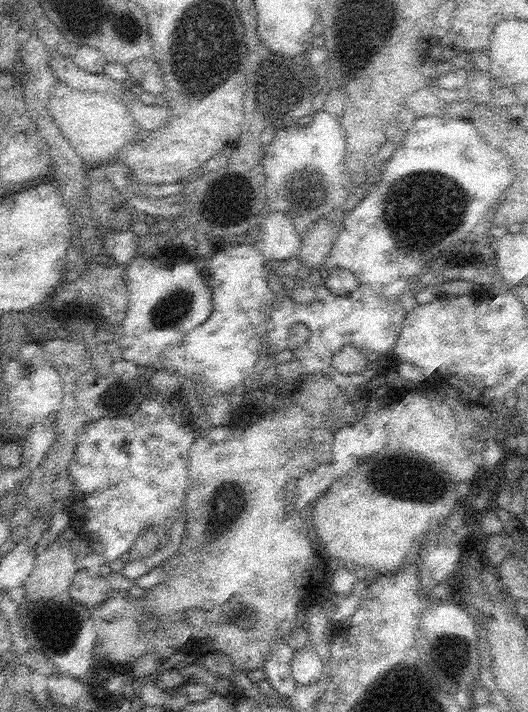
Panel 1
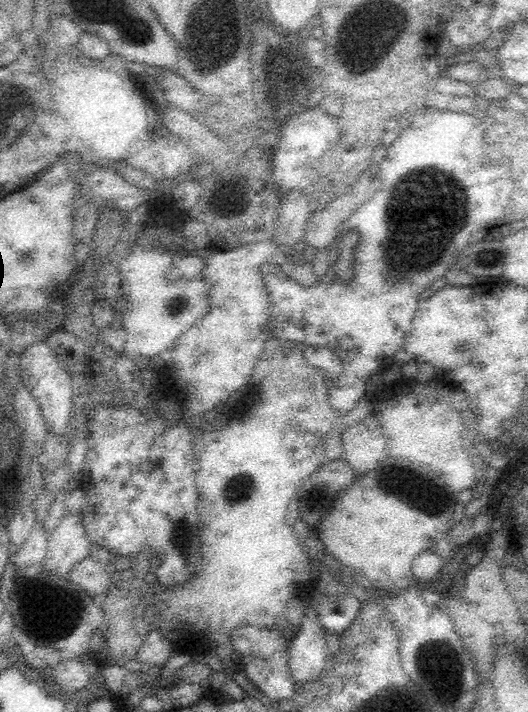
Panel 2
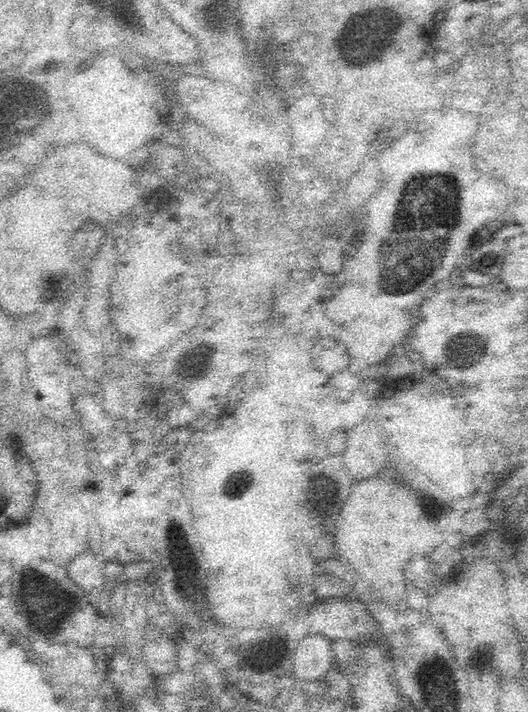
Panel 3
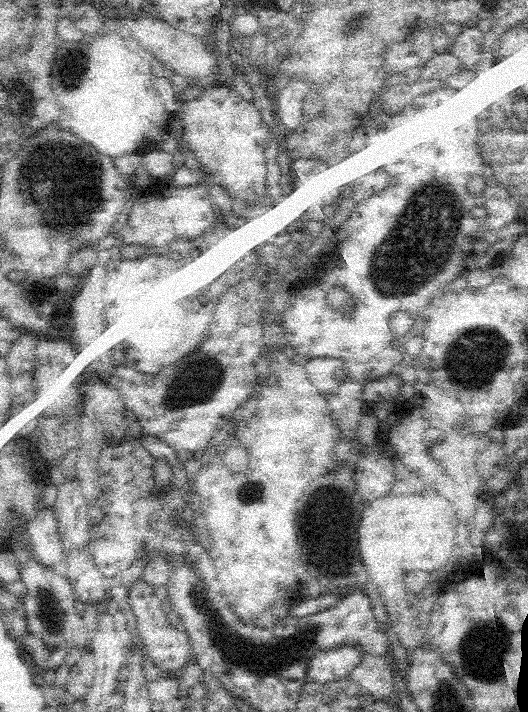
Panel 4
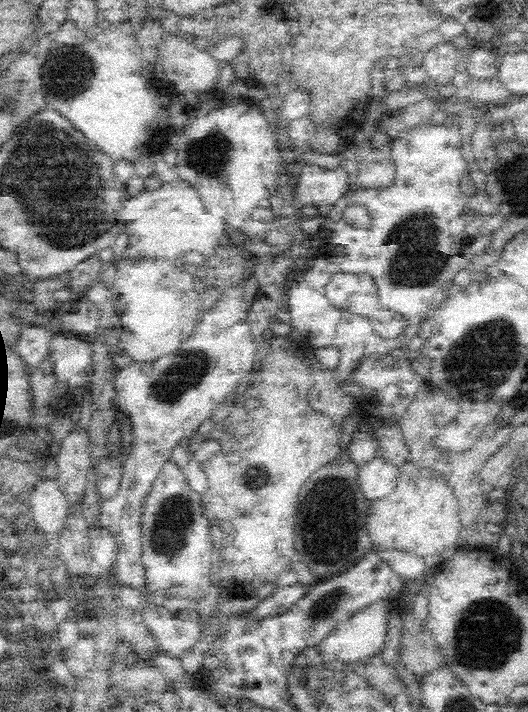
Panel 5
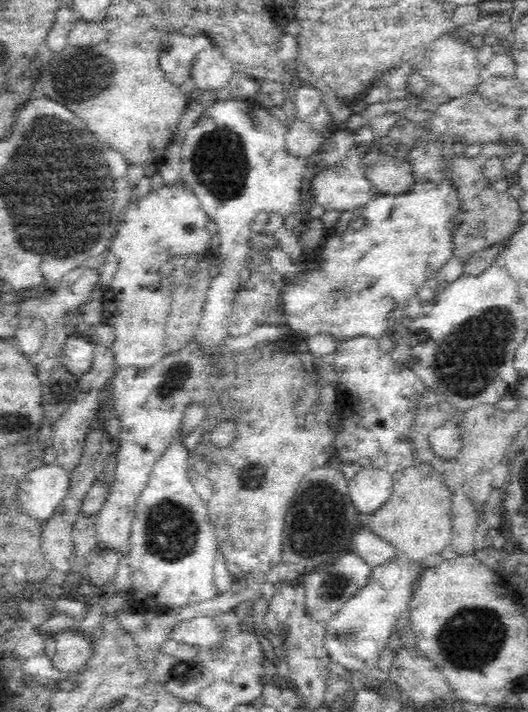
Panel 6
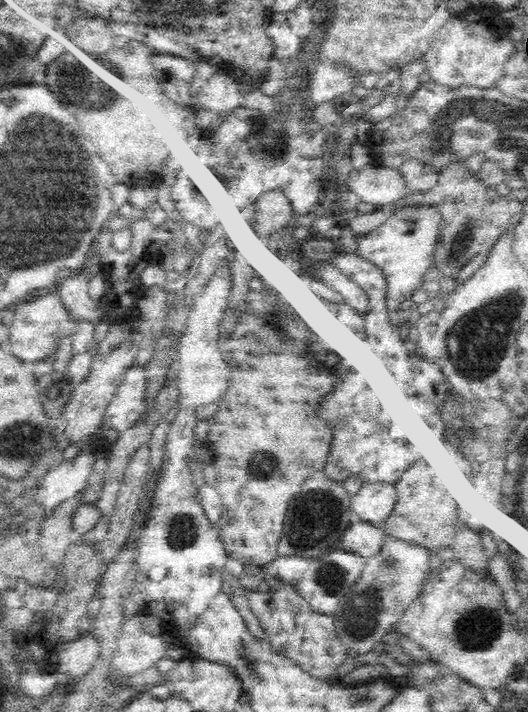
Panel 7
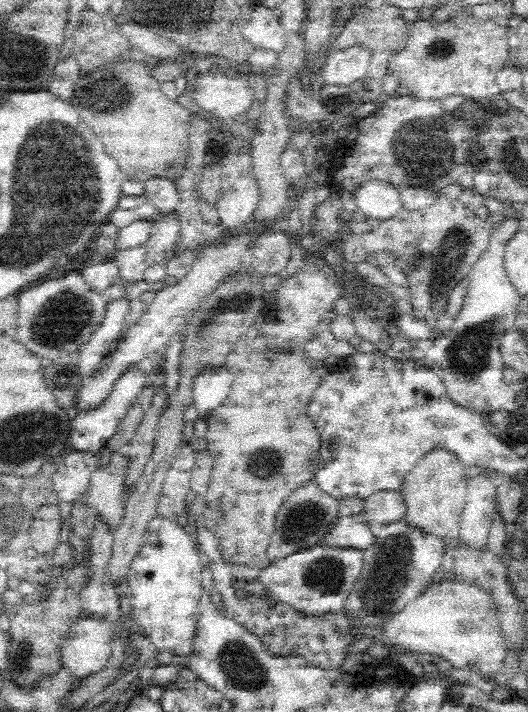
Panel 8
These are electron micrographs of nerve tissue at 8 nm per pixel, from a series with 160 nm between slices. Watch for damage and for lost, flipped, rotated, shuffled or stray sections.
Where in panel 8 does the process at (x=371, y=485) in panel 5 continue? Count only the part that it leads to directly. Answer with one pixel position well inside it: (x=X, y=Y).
(x=386, y=508)

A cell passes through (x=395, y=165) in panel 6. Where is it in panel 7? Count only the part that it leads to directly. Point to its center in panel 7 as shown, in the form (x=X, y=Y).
(x=420, y=178)

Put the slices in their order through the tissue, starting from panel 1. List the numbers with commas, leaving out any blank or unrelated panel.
1, 2, 3, 4, 5, 6, 7, 8

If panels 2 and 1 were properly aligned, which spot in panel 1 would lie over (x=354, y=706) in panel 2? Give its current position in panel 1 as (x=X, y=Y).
(x=359, y=700)

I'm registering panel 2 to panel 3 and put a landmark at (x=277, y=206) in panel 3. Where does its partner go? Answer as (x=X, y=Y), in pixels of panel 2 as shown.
(x=271, y=207)

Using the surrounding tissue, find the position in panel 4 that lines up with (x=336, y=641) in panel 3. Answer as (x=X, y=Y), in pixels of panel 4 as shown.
(x=348, y=652)

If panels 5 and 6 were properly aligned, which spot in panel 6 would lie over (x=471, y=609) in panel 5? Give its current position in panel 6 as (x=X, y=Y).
(x=460, y=615)

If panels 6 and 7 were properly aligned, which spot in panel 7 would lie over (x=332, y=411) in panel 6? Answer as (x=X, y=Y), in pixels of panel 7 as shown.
(x=338, y=412)

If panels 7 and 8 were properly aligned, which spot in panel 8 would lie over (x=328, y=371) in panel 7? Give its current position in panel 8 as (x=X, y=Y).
(x=326, y=367)

